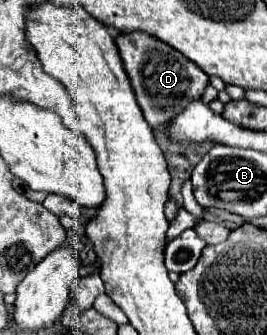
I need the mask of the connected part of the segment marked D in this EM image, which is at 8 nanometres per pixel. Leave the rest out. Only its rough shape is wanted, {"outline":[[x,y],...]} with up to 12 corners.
{"outline":[[119,33],[125,71],[153,129],[209,83],[149,33]]}

